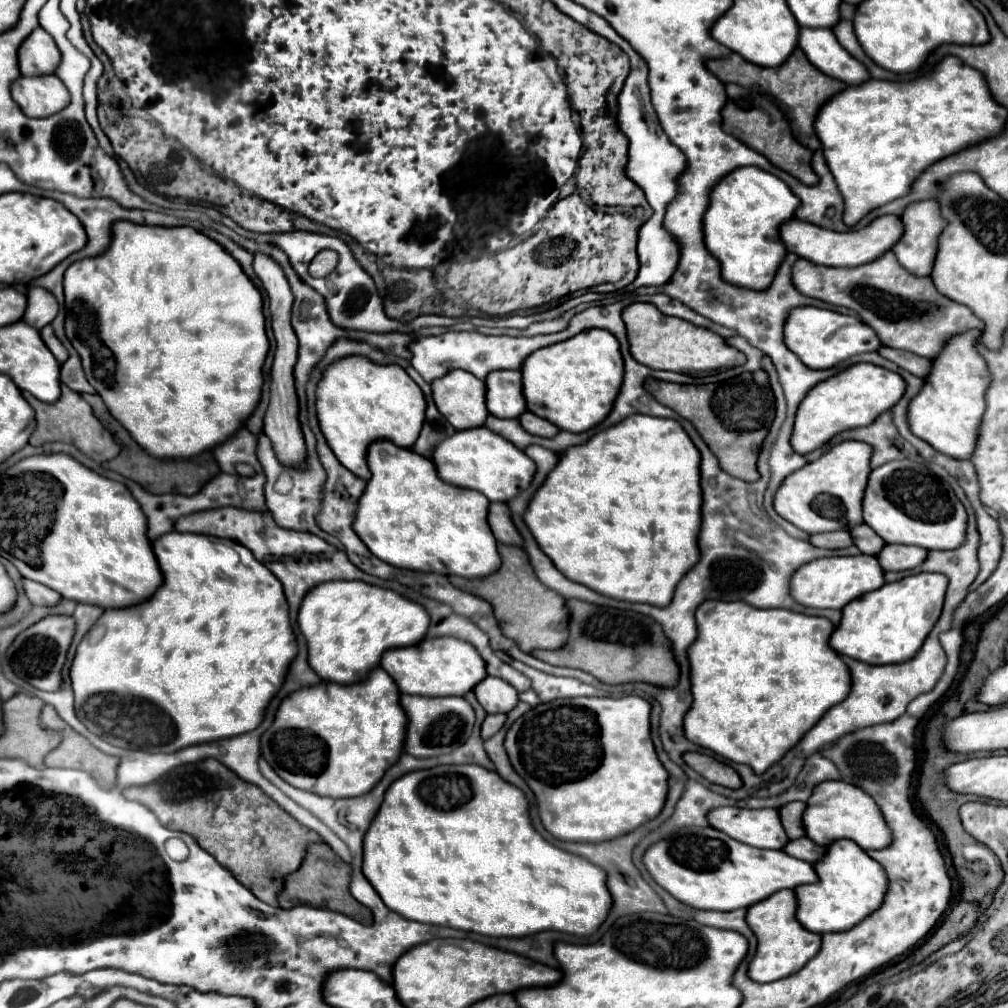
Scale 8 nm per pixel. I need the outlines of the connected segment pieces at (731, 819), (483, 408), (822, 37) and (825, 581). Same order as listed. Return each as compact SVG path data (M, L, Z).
M719 807L709 813L709 823L729 837L757 849L783 849L787 843L787 833L783 831L777 809Z
M455 369L455 371L447 373L445 377L433 381L431 387L433 387L433 399L435 399L437 409L457 431L475 429L475 427L485 425L485 417L489 415L489 411L487 411L487 403L485 403L485 383L483 381L479 381L477 377L473 377L467 371Z
M801 29L799 47L819 71L845 85L861 85L871 79L865 65L841 49L831 29Z
M857 555L857 557L823 557L815 559L791 577L791 595L797 603L817 609L843 609L849 601L859 599L863 593L881 589L885 585L883 569L877 563L877 557Z

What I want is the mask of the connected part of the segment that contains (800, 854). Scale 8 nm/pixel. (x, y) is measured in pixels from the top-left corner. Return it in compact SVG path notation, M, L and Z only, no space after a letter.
M803 837L803 839L797 839L797 841L789 841L787 847L785 847L785 853L789 853L791 857L803 859L803 861L815 865L817 861L821 861L825 857L827 849L821 847L821 845L817 845L817 843L813 843L811 839Z

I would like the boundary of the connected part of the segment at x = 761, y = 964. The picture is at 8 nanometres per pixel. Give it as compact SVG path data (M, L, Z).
M777 891L765 901L759 901L757 905L747 909L747 923L751 931L757 935L757 953L753 961L749 963L749 977L757 983L771 983L779 981L783 977L789 977L791 973L797 973L811 961L819 949L821 949L821 935L815 935L807 931L797 921L797 897L795 891Z

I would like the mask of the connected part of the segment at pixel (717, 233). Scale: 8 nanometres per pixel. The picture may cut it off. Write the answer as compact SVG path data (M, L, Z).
M741 167L729 173L711 191L711 203L703 219L705 245L709 253L721 263L723 279L731 285L765 291L777 269L787 257L787 249L781 241L781 225L791 221L797 211L797 197L787 185L759 169Z

